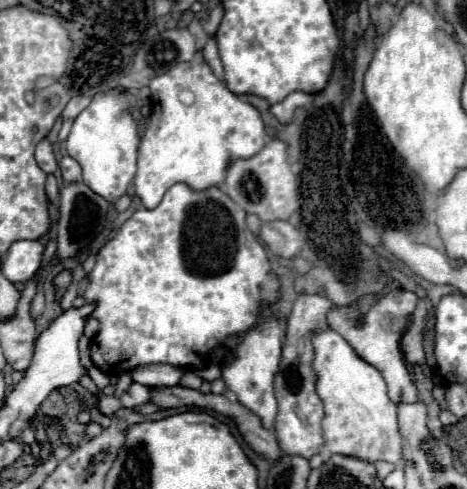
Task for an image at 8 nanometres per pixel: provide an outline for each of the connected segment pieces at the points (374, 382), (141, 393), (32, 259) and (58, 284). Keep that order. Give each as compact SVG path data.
M329 329L313 333L313 371L317 375L317 395L325 405L323 437L331 453L351 455L365 461L389 461L403 469L401 435L397 431L397 405L387 397L385 381L375 367L369 367L345 339Z
M133 383L125 391L125 395L121 397L121 405L127 409L135 409L135 407L145 405L145 403L151 403L151 395L149 395L149 389L145 385L139 385L139 383Z
M15 241L3 257L1 273L11 283L29 281L41 265L45 247L39 241Z
M61 271L61 273L57 273L55 275L55 279L53 279L53 287L55 287L55 301L59 301L65 293L67 293L67 289L73 285L73 273L71 271Z

